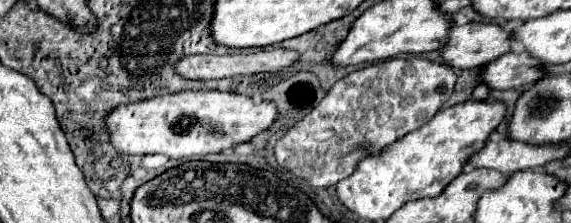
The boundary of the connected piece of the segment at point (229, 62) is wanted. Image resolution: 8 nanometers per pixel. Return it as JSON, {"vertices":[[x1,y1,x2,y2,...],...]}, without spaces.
{"vertices":[[256,50,250,54,224,54,224,56,192,54,182,56,174,64,174,70,188,80,212,80,240,74,278,72,282,68,292,66,296,58,298,52,292,50]]}

